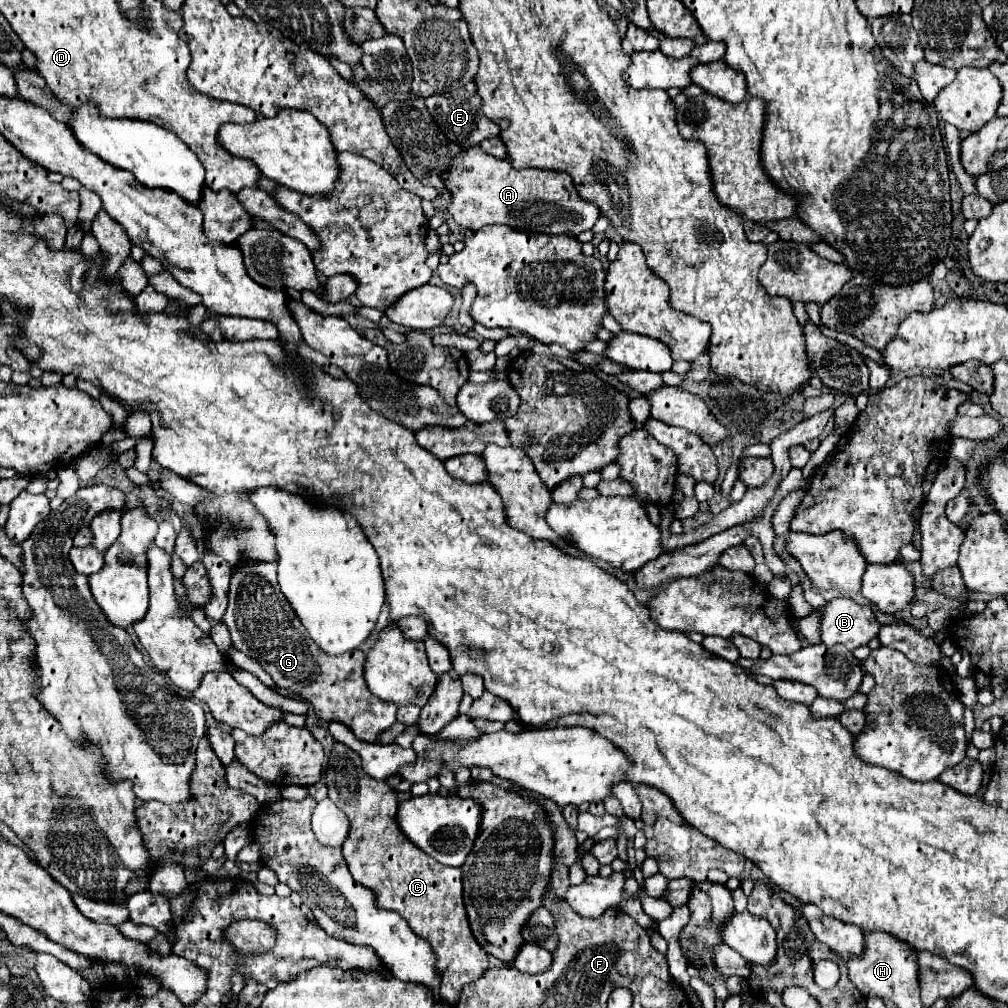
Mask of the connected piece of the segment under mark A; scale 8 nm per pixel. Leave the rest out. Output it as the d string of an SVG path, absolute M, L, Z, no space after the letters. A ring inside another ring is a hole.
M471 147L455 157L445 185L453 197L449 213L463 229L471 231L499 223L519 231L571 237L591 229L601 215L597 205L579 197L567 173L547 169L515 169L509 161L483 153L481 147Z

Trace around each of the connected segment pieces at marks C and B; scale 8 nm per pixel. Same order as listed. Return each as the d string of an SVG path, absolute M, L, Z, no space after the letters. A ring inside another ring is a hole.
M335 743L329 753L327 769L325 769L325 785L329 787L329 799L333 799L333 803L341 811L345 811L345 815L351 821L349 837L343 843L343 855L345 855L351 875L361 885L367 885L369 889L373 889L377 897L377 905L381 905L381 909L397 911L401 917L407 919L407 923L419 937L427 939L433 945L433 951L437 955L437 969L443 973L439 993L449 1005L455 1005L459 1001L459 993L463 985L477 981L483 975L483 971L489 967L489 955L481 949L481 945L477 945L477 939L473 937L469 929L469 919L467 919L465 903L463 903L461 869L447 867L433 861L433 857L429 857L427 853L421 853L421 849L417 849L417 845L413 845L409 837L401 833L401 827L397 825L397 803L399 803L397 789L391 789L389 785L379 785L375 779L365 775L365 771L361 771L359 755L341 743Z
M839 597L827 601L821 611L821 641L827 647L841 643L849 651L855 651L879 635L881 623L875 619L875 613L869 607L857 605L853 599Z

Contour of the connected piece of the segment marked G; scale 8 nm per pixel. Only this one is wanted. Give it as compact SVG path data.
M241 557L241 565L233 569L229 587L229 607L223 623L231 633L231 641L243 653L249 653L279 687L303 695L323 721L339 721L347 725L355 737L363 741L377 741L377 735L389 729L397 719L397 705L373 697L363 679L365 653L353 649L341 657L329 657L309 637L293 613L289 601L277 583L277 565L267 561L253 561Z

